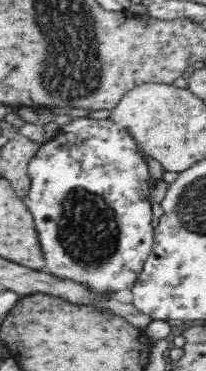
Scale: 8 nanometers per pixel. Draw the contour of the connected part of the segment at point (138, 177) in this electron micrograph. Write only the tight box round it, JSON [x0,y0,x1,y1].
[24,116,158,293]

